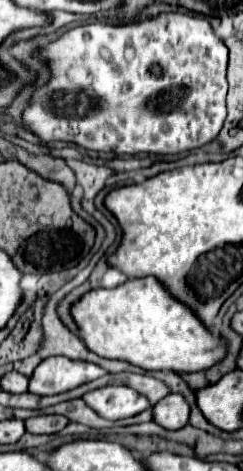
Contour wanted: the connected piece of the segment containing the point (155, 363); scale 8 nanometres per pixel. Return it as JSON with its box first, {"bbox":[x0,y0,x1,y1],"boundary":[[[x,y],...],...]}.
{"bbox":[71,277,225,373],"boundary":[[[155,277],[127,279],[113,289],[93,289],[85,293],[79,301],[71,305],[71,317],[79,329],[79,337],[87,349],[105,359],[123,359],[145,371],[175,371],[175,373],[195,373],[205,371],[225,355],[225,341],[203,327],[203,323],[167,293],[167,289]]]}

